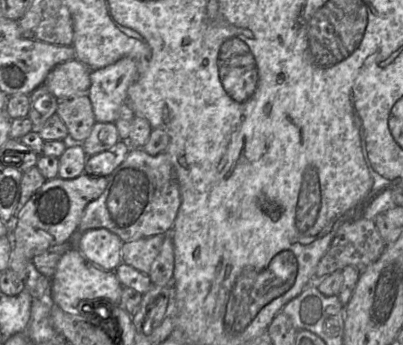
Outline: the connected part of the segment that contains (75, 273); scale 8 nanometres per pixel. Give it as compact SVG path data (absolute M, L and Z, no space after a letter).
M77 247L66 252L59 260L55 274L50 279L51 300L62 309L80 311L87 307L94 307L98 299L121 305L123 285L115 272L106 271L88 261Z

